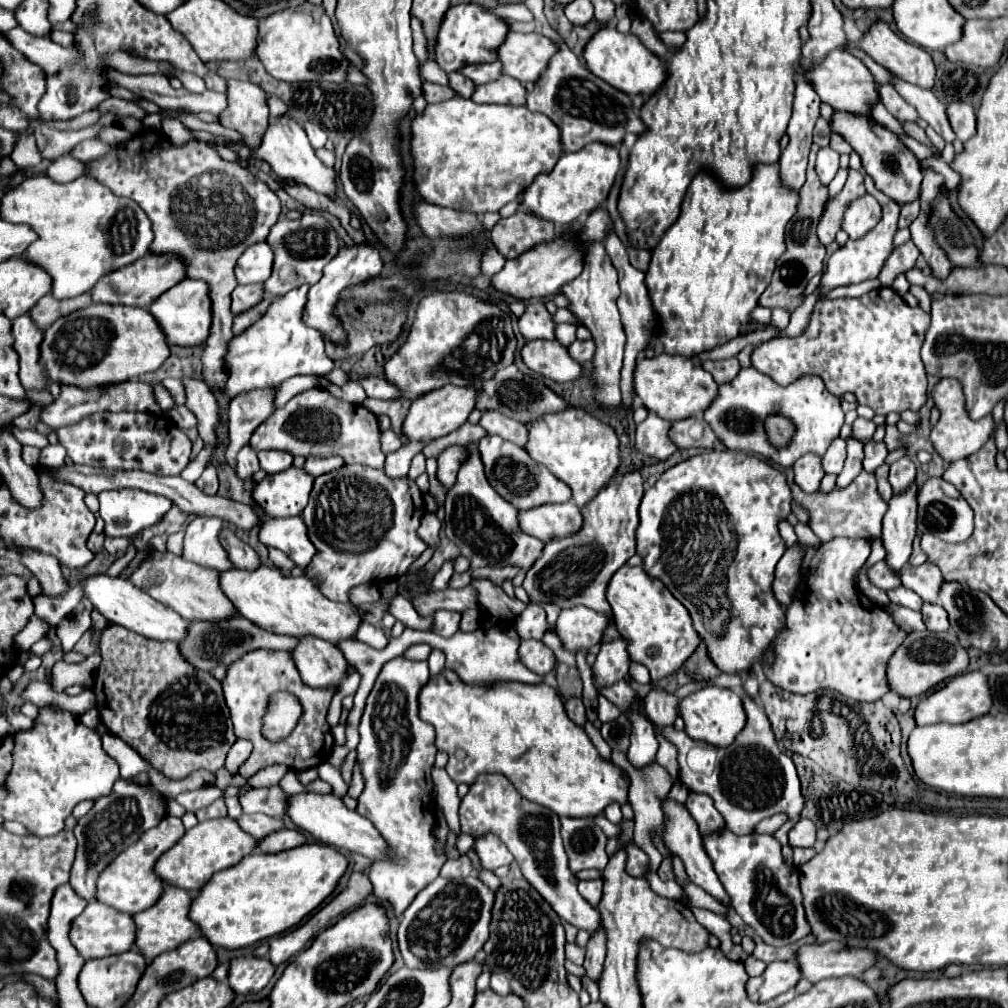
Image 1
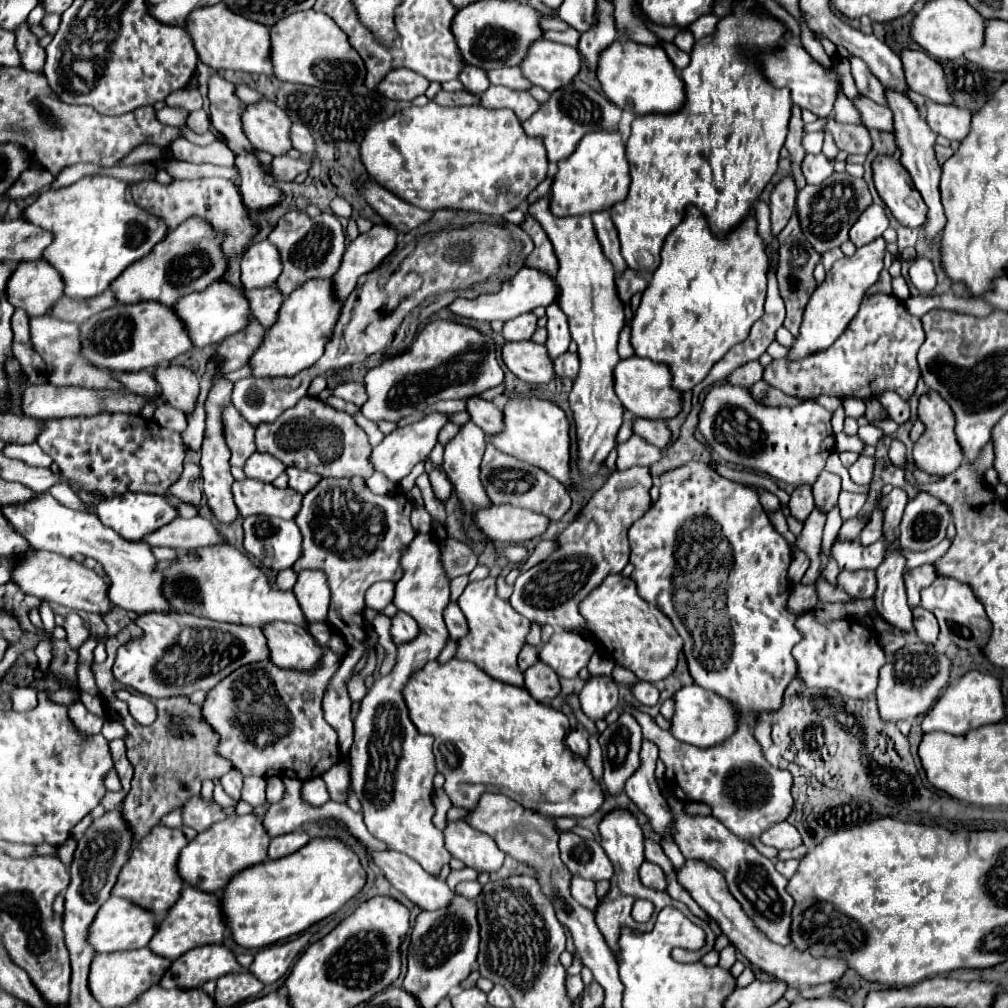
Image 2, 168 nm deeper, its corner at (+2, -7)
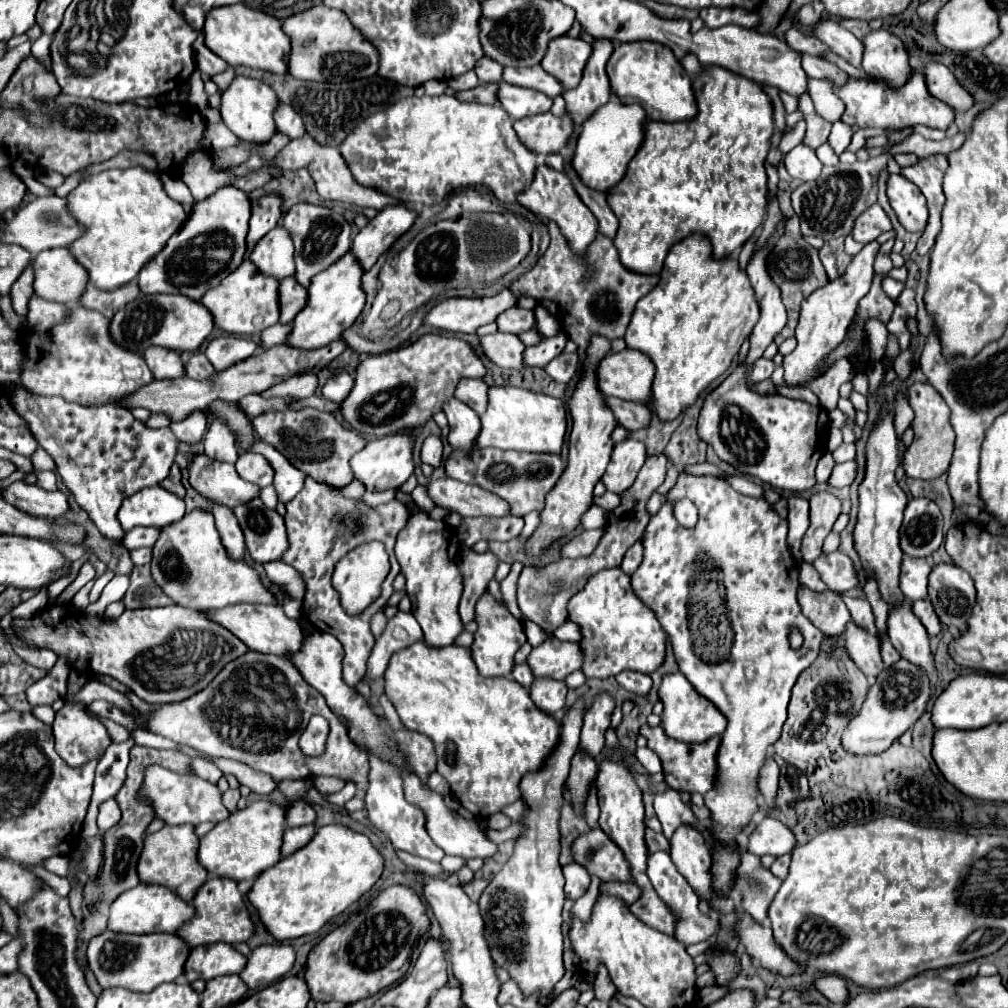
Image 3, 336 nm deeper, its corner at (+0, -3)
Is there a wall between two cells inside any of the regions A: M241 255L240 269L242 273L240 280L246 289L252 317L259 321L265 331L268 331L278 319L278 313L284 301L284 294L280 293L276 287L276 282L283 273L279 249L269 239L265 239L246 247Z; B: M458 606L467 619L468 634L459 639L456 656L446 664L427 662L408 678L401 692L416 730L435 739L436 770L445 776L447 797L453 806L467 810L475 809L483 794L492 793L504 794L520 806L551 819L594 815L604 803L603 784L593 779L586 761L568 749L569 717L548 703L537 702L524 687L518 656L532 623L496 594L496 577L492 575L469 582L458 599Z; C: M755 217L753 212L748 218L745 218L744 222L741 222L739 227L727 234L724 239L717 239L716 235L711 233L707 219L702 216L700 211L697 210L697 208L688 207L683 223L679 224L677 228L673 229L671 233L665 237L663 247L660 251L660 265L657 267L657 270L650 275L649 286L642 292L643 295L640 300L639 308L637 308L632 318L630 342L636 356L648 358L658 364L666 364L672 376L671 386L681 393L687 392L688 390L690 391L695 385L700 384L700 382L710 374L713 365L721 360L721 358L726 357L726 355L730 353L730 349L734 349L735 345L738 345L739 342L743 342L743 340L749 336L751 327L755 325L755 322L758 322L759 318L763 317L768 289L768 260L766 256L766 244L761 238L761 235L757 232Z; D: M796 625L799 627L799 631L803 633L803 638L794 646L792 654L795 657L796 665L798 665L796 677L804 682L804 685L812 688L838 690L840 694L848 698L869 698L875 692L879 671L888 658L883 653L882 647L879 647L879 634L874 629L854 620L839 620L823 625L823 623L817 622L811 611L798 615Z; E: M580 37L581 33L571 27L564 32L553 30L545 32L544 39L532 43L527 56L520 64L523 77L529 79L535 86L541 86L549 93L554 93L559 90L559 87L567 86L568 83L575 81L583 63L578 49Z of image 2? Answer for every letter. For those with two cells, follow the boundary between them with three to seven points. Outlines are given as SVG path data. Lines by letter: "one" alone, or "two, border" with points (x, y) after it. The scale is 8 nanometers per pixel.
A: two, border (275, 287), (271, 285), (246, 290)
B: two, border (454, 657), (472, 662), (495, 680), (523, 687)
C: one
D: one
E: two, border (544, 39), (548, 38), (577, 47)

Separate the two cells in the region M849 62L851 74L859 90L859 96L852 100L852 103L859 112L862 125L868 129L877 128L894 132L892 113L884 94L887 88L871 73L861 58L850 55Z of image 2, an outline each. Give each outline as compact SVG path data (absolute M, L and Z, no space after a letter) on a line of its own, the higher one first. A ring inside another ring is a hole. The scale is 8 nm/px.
M853 55L849 56L849 62L850 71L859 94L871 98L871 101L875 101L881 106L887 105L886 95L884 94L887 88L871 73L867 64L861 58Z
M859 94L857 98L852 100L853 106L859 112L862 125L868 129L877 128L886 132L894 132L892 113L888 106L881 106L871 98L866 98Z

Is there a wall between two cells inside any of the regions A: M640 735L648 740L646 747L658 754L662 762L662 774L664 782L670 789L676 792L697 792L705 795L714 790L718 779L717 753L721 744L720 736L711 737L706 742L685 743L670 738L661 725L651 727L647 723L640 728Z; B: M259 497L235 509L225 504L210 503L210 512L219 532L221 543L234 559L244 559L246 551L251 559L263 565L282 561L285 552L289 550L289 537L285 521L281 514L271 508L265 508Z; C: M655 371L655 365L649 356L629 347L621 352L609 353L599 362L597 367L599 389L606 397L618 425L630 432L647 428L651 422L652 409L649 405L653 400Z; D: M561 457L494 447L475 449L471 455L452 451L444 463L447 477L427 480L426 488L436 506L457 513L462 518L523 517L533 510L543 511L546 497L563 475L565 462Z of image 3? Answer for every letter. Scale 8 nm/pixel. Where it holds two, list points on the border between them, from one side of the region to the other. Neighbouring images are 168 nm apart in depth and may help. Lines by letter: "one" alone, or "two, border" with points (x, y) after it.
A: one
B: two, border (234, 509), (233, 513), (241, 529), (246, 550)
C: two, border (606, 397), (620, 397), (648, 406)
D: two, border (447, 477), (453, 477), (464, 483), (475, 484), (495, 493), (510, 505), (511, 514)

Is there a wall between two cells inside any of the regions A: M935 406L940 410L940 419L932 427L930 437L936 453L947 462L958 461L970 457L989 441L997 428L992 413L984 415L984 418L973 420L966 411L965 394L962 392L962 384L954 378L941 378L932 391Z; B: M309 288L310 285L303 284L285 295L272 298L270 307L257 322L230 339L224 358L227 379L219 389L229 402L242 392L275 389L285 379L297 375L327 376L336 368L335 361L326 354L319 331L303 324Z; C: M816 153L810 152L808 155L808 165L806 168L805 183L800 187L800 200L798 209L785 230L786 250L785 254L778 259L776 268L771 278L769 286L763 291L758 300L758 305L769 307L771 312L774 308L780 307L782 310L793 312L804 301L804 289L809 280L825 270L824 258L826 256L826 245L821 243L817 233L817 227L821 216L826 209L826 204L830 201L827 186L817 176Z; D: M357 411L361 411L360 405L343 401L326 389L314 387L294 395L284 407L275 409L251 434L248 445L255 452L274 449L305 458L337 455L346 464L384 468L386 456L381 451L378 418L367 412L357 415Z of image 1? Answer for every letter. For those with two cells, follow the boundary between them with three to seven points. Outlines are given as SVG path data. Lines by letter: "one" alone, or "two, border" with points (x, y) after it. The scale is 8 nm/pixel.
A: one
B: one
C: one
D: one

